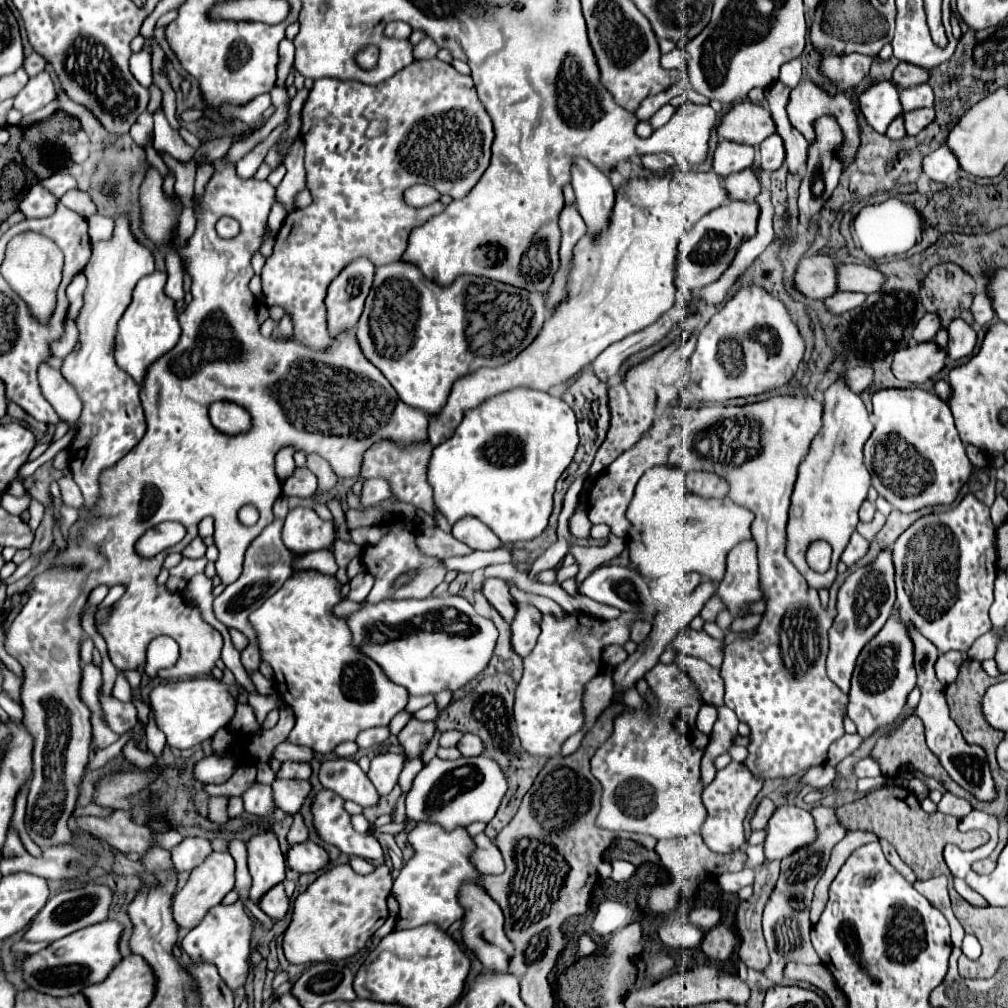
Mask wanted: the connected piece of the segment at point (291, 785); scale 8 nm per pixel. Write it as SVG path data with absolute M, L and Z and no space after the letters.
M275 778L271 788L273 788L275 808L279 808L287 814L297 814L305 796L311 790L311 784L305 780L279 780L279 778Z

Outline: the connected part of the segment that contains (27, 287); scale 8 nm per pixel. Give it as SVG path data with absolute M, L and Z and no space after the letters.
M37 232L17 234L5 250L5 260L1 264L1 274L9 282L9 286L29 304L35 318L47 322L49 314L55 308L55 290L61 282L63 268L63 252L55 246L55 242L47 240Z

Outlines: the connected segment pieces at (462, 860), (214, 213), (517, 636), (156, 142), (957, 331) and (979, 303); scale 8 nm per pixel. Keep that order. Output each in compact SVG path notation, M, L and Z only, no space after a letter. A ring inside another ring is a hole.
M419 822L407 840L415 854L401 868L393 884L393 894L403 906L403 928L417 928L431 922L437 924L439 930L447 930L455 920L463 918L463 910L459 910L459 900L455 898L457 888L467 882L467 878L481 878L469 862L475 844L463 826L445 830L433 822Z
M217 160L215 162L215 174L213 178L209 180L209 184L205 186L205 194L201 198L201 204L199 208L195 208L195 218L197 218L197 230L195 234L191 236L191 240L187 242L185 248L179 248L179 254L181 258L185 258L187 262L187 272L191 274L193 278L193 286L191 286L191 294L193 294L193 300L191 304L185 308L185 312L179 314L179 324L181 324L181 338L177 342L175 348L171 348L167 354L163 354L161 358L157 358L149 368L147 368L147 374L143 378L143 390L141 390L141 402L143 402L143 410L145 410L145 418L147 418L147 434L143 436L143 440L139 442L139 446L135 446L135 450L131 450L131 454L123 456L117 466L109 468L109 470L103 470L103 476L101 476L101 498L99 502L95 504L95 508L91 512L85 510L85 506L79 508L79 518L81 516L87 516L91 514L91 522L83 522L77 530L75 536L69 536L67 538L67 548L59 550L53 566L43 572L43 574L37 574L35 576L35 590L33 594L29 596L27 604L23 606L23 610L19 612L19 616L13 620L11 624L11 630L7 634L7 642L5 642L5 648L7 652L17 658L25 670L25 682L23 682L23 692L21 692L21 704L23 704L23 712L25 712L25 724L31 732L31 736L35 738L35 748L33 748L33 780L29 782L29 796L27 796L27 816L25 816L25 828L31 836L31 840L39 846L39 848L49 848L49 846L59 846L59 844L67 844L71 842L71 828L69 828L69 816L73 814L75 810L75 802L77 802L77 796L79 796L79 784L81 784L81 778L83 778L83 772L85 772L85 766L87 766L87 758L89 758L89 744L91 744L91 722L89 722L89 708L81 702L79 698L79 658L80 644L84 638L84 631L80 630L81 624L79 622L79 616L83 608L83 604L87 601L87 596L93 588L97 588L99 584L105 584L105 586L115 586L115 584L121 584L125 586L125 594L111 606L111 614L109 614L109 620L103 622L103 638L107 642L107 648L109 648L109 654L111 654L111 662L115 664L115 668L119 670L127 670L127 668L137 668L137 666L145 666L145 650L149 646L149 642L161 634L165 636L171 636L179 642L181 646L181 656L177 660L177 664L169 670L159 670L159 678L163 680L177 680L179 676L189 676L189 678L195 678L195 676L207 676L211 674L211 668L215 666L215 662L219 660L221 656L221 646L223 646L223 636L219 630L215 630L211 624L207 624L203 620L203 616L183 616L183 598L177 594L173 596L171 592L167 592L165 586L157 586L157 576L159 576L159 570L161 570L161 564L165 560L167 554L171 552L183 552L183 548L199 536L197 532L197 524L205 518L205 516L213 516L215 518L215 534L213 534L213 540L215 540L215 546L219 550L219 558L215 562L215 568L217 568L217 576L221 578L221 584L227 586L231 582L235 582L235 578L239 578L241 570L243 570L243 558L245 558L245 550L247 546L259 536L259 530L263 530L263 526L271 524L273 522L273 502L279 498L281 494L281 486L279 486L279 480L277 480L277 474L275 474L275 454L287 446L287 444L293 444L297 450L305 450L305 452L317 452L321 454L335 470L335 474L339 478L357 478L359 476L359 458L363 456L363 450L367 450L367 446L371 446L371 442L375 442L375 438L399 438L399 442L421 442L423 438L427 438L427 416L423 410L419 408L413 408L409 404L405 404L395 388L385 380L385 376L371 364L367 362L365 354L361 352L361 346L357 342L357 338L353 334L343 334L343 338L337 338L333 344L331 344L331 350L325 350L325 352L313 352L313 350L307 350L307 346L295 342L293 338L291 340L279 340L275 342L273 338L263 338L261 332L259 332L259 322L257 322L257 316L255 316L255 298L253 294L249 292L247 284L249 280L253 278L253 268L251 268L251 258L253 254L261 248L261 242L263 242L263 234L265 234L265 224L267 224L267 216L269 216L269 210L275 202L275 188L269 184L269 182L259 182L259 180L243 180L235 174L235 166L233 164L227 164L225 160ZM221 216L231 216L239 222L241 226L241 232L235 236L235 238L229 238L229 240L223 240L217 236L215 232L215 224ZM245 504L253 504L257 510L259 510L259 522L255 526L243 526L237 518L237 512L241 506ZM167 520L175 520L175 522L181 522L185 528L187 528L187 534L185 538L173 546L173 548L167 548L165 552L159 552L157 556L153 558L143 558L137 554L135 550L135 542L153 526L161 524L161 522L167 522Z
M519 604L517 616L511 622L511 628L513 628L511 642L513 642L515 652L521 658L525 658L529 654L529 650L535 646L537 636L541 632L541 628L539 628L541 618L543 618L543 614L539 612L539 608L535 608L531 604Z
M157 110L157 112L153 114L153 118L155 118L153 146L155 146L157 150L169 152L175 160L179 160L179 162L183 162L183 164L191 162L193 156L195 156L195 150L193 150L191 146L187 146L187 144L183 142L183 138L177 134L177 130L173 130L173 128L169 126L163 110Z
M953 320L947 328L947 334L949 334L949 342L947 342L947 350L945 350L947 358L959 360L973 352L977 334L969 324L965 324L963 320Z
M979 292L979 294L973 298L971 314L973 314L975 326L985 326L987 322L991 322L993 310L991 310L991 302L987 302L987 294L985 294L985 292Z

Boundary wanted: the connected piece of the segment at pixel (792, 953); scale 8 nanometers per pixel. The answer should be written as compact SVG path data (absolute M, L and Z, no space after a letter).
M815 806L815 808L811 808L811 814L815 818L815 828L817 828L819 836L815 842L811 842L811 846L809 844L801 846L791 856L781 860L779 880L763 910L763 934L765 934L769 956L771 956L771 962L763 970L763 974L771 982L777 982L777 984L781 982L783 966L789 960L803 962L803 964L819 964L819 956L815 954L811 940L809 940L809 932L811 932L809 906L811 906L811 898L813 898L813 886L817 884L817 880L821 878L821 874L827 866L833 846L845 836L843 826L839 826L833 808Z

